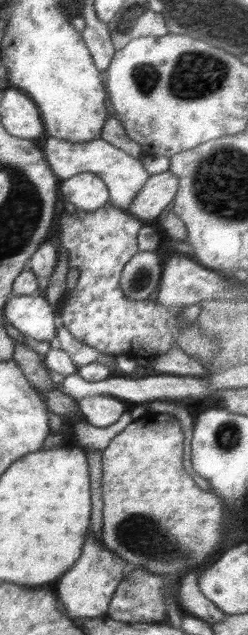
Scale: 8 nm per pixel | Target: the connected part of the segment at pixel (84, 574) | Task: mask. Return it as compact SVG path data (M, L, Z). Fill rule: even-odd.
M93 530L87 532L87 540L81 548L81 556L74 566L61 578L54 588L58 599L65 606L66 616L69 619L95 619L106 615L108 604L117 590L117 586L124 578L125 573L133 570L135 566L118 555L101 546L95 540Z

